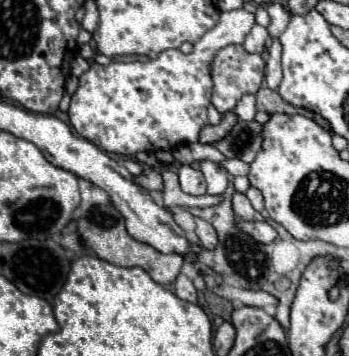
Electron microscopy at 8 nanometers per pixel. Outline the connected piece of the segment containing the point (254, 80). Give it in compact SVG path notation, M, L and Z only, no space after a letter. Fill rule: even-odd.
M241 44L225 46L213 60L213 106L225 114L241 96L257 94L263 84L265 62L261 54L249 54Z

